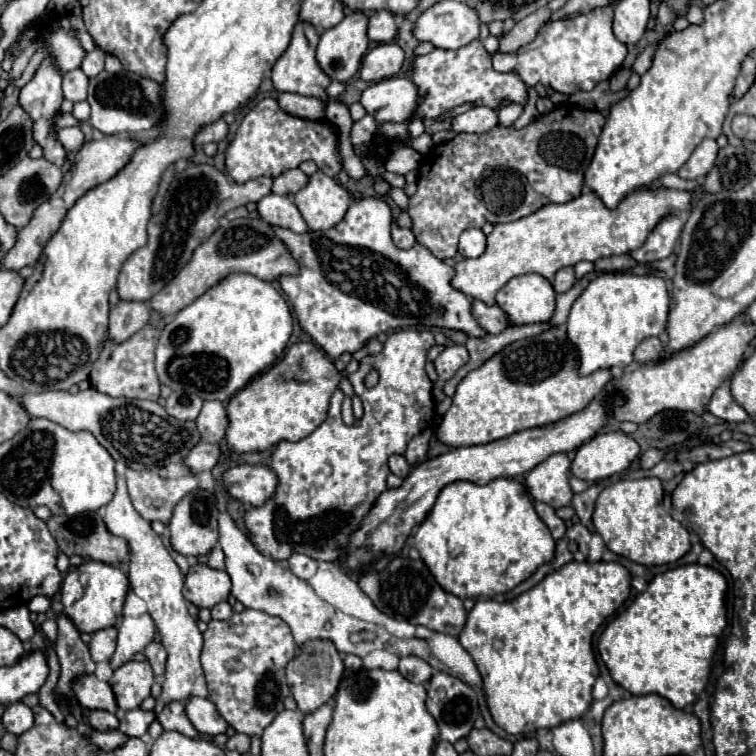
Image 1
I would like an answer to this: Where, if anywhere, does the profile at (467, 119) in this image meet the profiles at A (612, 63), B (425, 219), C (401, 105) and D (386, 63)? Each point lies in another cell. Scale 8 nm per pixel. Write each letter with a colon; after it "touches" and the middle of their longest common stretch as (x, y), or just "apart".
A: apart
B: touches (476, 133)
C: apart
D: apart

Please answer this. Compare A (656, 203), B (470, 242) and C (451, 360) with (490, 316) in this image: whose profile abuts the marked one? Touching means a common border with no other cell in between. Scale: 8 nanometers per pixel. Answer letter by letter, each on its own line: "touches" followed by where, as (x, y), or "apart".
A: touches (483, 302)
B: apart
C: apart

